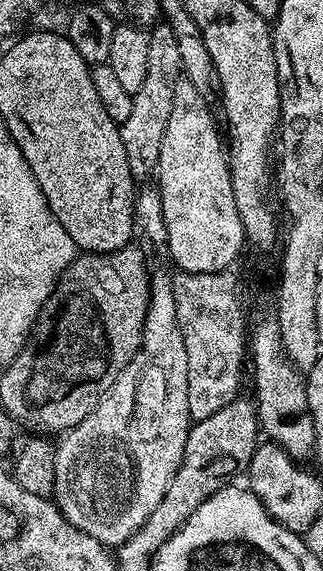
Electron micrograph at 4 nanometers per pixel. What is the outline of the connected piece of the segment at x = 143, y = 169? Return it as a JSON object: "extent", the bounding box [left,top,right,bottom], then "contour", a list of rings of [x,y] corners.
{"extent":[119,22,183,182],"contour":[[[160,22],[147,32],[149,38],[149,63],[145,69],[145,82],[141,90],[133,94],[133,111],[125,122],[119,125],[121,142],[125,146],[125,158],[129,162],[129,170],[136,181],[143,182],[146,176],[154,177],[159,166],[159,155],[161,154],[161,138],[165,138],[165,126],[169,123],[169,113],[173,110],[173,90],[175,83],[183,76],[181,66],[181,53],[177,46],[177,34],[166,22]]]}

